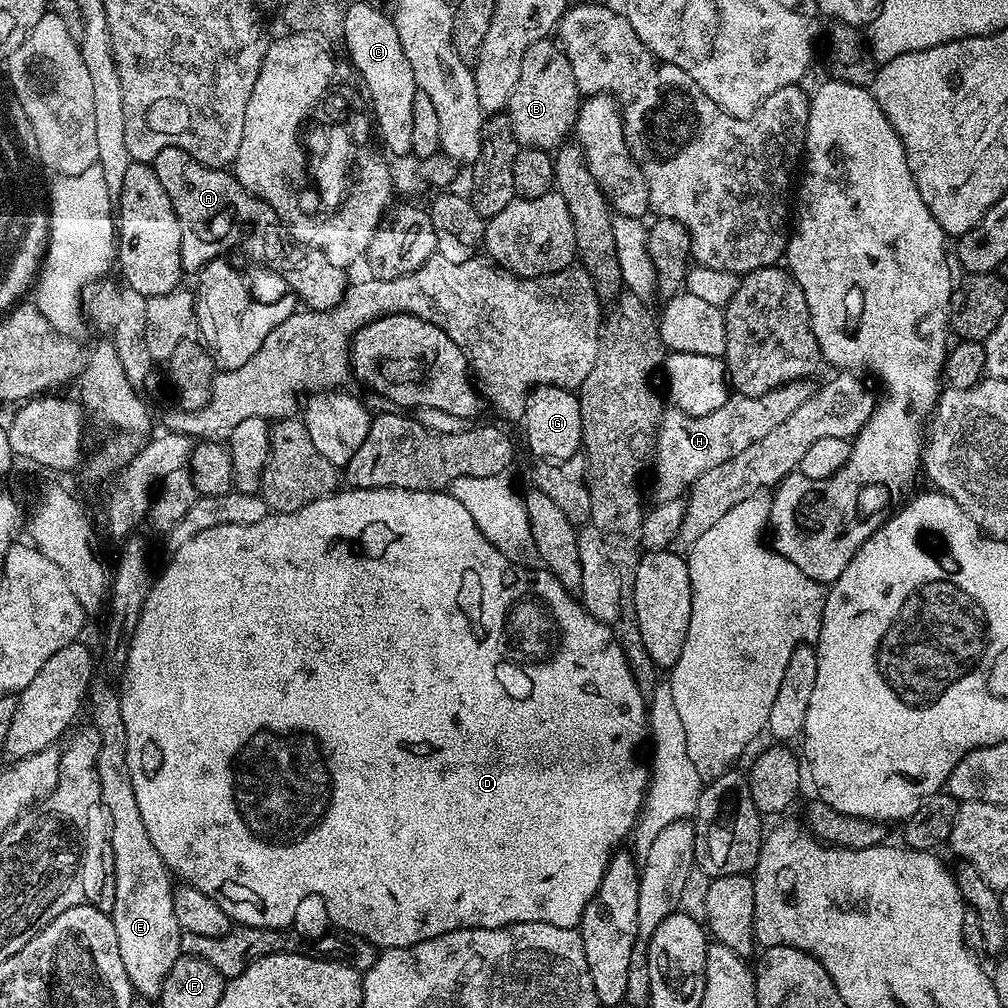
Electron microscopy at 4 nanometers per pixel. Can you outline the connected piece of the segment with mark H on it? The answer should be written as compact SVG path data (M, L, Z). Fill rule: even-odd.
M795 380L783 384L781 388L770 390L761 396L729 395L728 401L711 414L691 416L682 410L669 407L662 415L656 433L656 451L654 453L654 472L651 499L657 504L679 500L691 488L692 483L706 470L714 470L714 466L722 466L722 462L730 462L746 446L758 442L758 438L766 438L774 426L786 422L806 398L814 391L808 380Z

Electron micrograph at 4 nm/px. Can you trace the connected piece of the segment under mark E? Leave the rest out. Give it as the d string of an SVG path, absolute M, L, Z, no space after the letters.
M97 683L90 692L90 708L96 711L94 726L102 738L102 746L98 750L96 769L100 783L100 801L106 809L106 833L108 846L112 854L114 866L114 902L110 915L114 922L114 934L118 934L118 954L122 954L122 966L126 966L126 974L132 983L132 991L139 997L159 997L162 986L166 982L166 974L178 962L180 951L181 930L178 918L174 918L174 887L173 877L167 866L162 862L158 850L154 850L154 842L150 842L150 834L146 834L146 826L142 823L142 810L138 810L138 798L134 798L134 782L128 769L128 739L126 738L126 722L122 722L120 697L104 684Z

